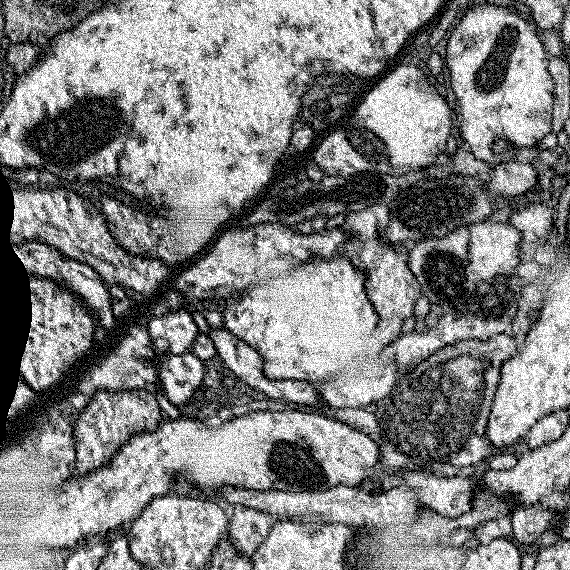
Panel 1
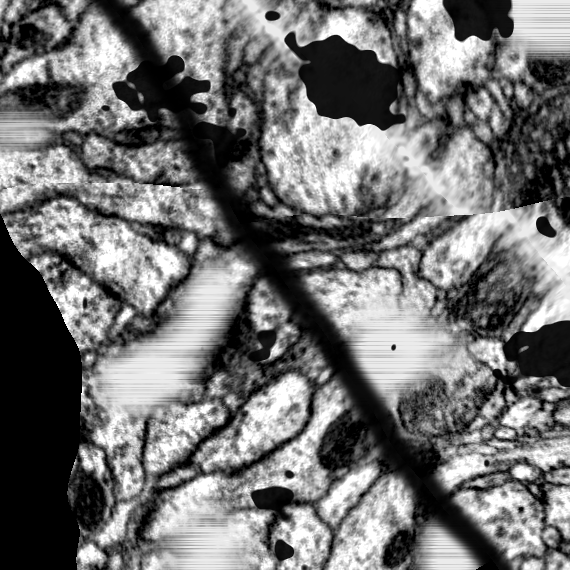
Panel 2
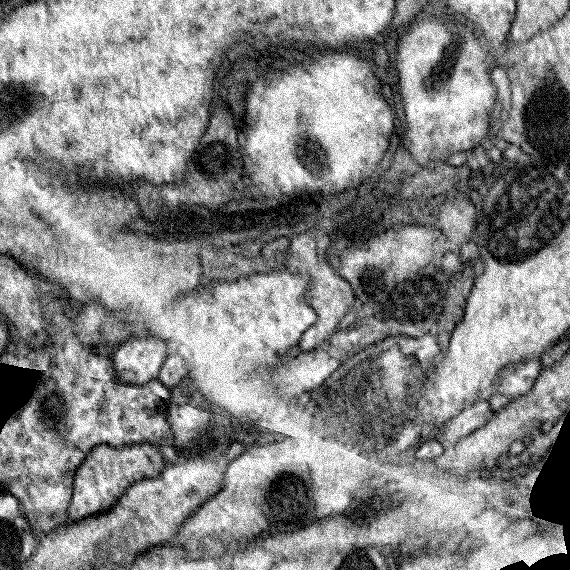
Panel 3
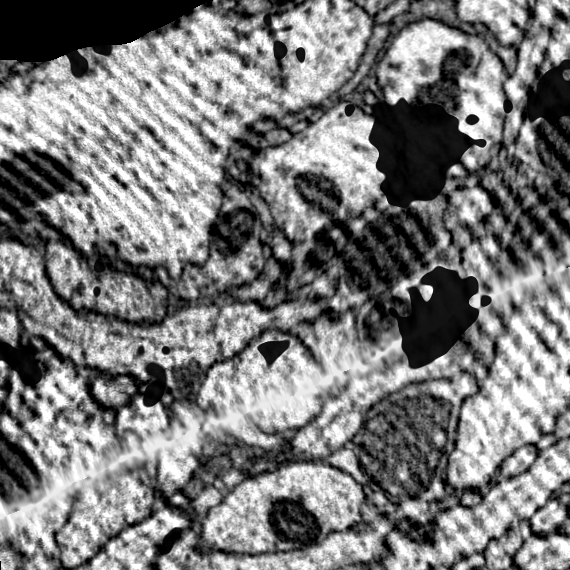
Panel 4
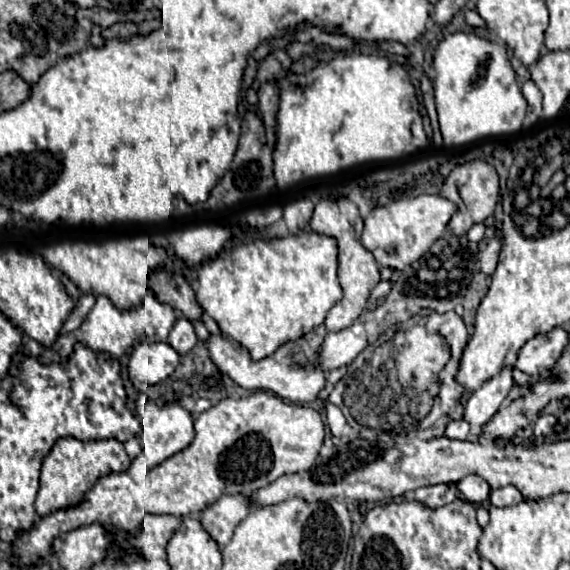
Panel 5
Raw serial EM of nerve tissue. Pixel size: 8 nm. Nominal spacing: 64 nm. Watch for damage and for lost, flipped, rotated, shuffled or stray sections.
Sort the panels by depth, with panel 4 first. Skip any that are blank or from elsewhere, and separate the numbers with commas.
4, 1, 3, 5, 2

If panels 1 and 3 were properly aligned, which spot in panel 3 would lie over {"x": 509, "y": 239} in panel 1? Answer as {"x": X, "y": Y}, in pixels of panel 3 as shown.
{"x": 436, "y": 240}

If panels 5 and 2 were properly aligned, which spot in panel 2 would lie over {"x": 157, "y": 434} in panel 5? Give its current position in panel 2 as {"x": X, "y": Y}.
{"x": 268, "y": 426}

